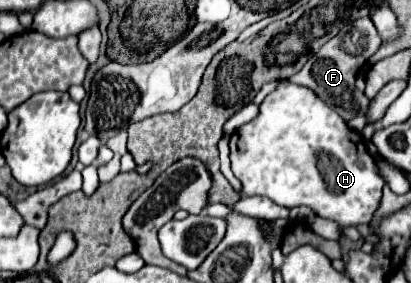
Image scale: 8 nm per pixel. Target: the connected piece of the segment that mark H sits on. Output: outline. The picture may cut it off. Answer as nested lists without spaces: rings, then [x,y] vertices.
[[[280,82],[278,88],[266,96],[260,104],[260,114],[250,124],[238,128],[230,138],[232,172],[242,182],[244,196],[266,196],[274,204],[284,208],[308,206],[318,216],[338,222],[340,226],[358,226],[372,220],[374,210],[382,198],[384,178],[376,160],[366,152],[366,142],[360,132],[346,126],[340,114],[336,114],[324,100],[320,100],[310,88]]]

